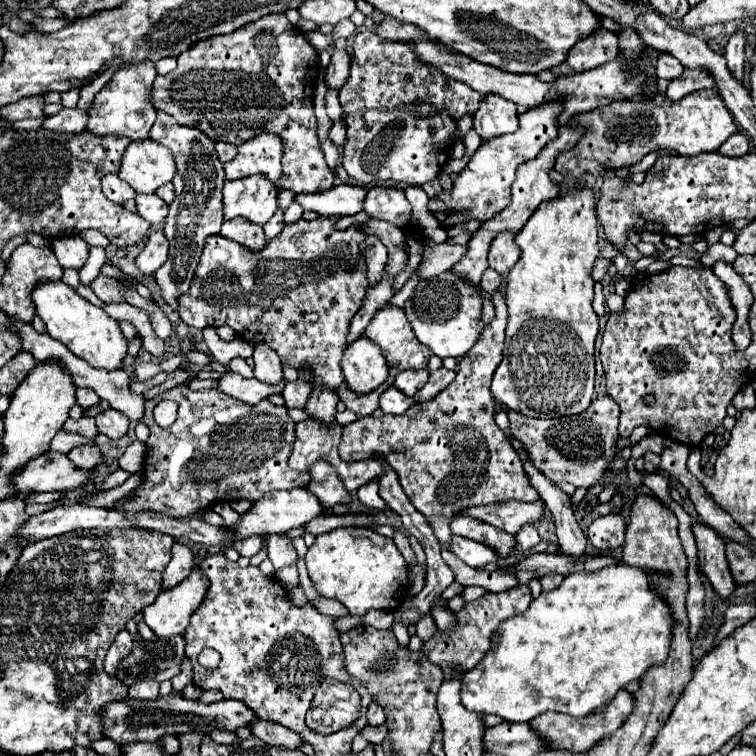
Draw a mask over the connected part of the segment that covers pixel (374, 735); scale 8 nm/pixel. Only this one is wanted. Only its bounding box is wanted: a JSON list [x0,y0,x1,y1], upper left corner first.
[360,725,388,745]

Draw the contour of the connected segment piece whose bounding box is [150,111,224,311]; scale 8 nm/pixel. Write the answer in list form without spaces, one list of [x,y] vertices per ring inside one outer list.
[[[160,113],[152,125],[150,139],[166,145],[172,149],[176,157],[178,173],[174,177],[176,187],[176,199],[170,205],[170,213],[164,223],[164,233],[170,241],[170,257],[166,265],[162,265],[154,279],[162,291],[162,299],[176,311],[178,309],[178,297],[184,295],[192,283],[194,271],[198,267],[200,253],[206,245],[206,237],[216,235],[222,225],[222,187],[224,187],[224,167],[220,159],[216,157],[212,141],[204,137],[198,129],[188,129],[184,125],[178,125],[174,117],[168,117],[168,113]]]

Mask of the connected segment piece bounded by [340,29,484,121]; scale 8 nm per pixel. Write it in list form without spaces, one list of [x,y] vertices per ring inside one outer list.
[[[362,29],[360,33],[356,33],[354,43],[352,43],[350,77],[340,89],[340,105],[344,109],[344,115],[358,113],[358,109],[400,109],[400,105],[416,105],[416,103],[418,103],[416,109],[414,109],[416,117],[434,117],[440,111],[446,111],[452,119],[460,121],[464,115],[474,115],[478,111],[480,103],[484,101],[482,93],[476,93],[468,85],[446,77],[440,69],[424,63],[416,55],[418,53],[412,49],[410,43],[388,41],[388,39],[380,41],[380,37],[374,31],[368,31],[368,29]]]

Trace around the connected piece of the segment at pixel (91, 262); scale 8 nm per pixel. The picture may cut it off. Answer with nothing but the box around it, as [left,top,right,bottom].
[80,247,106,285]

